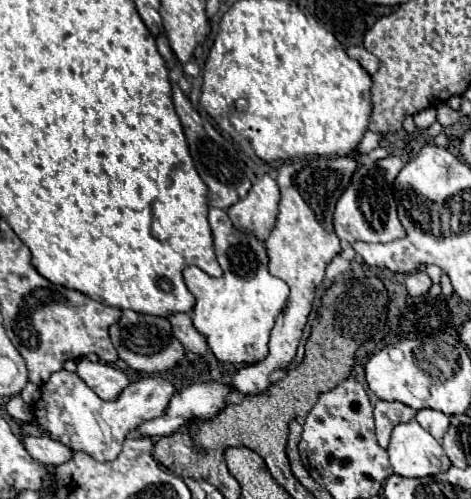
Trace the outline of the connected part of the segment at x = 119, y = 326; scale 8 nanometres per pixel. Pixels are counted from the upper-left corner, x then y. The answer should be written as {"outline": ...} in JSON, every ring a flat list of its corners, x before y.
{"outline":[[122,311,120,321,110,327,110,339,118,351,118,357,136,371,162,373,176,367,184,359,184,347,174,337,170,321,166,317,142,315,136,311]]}

